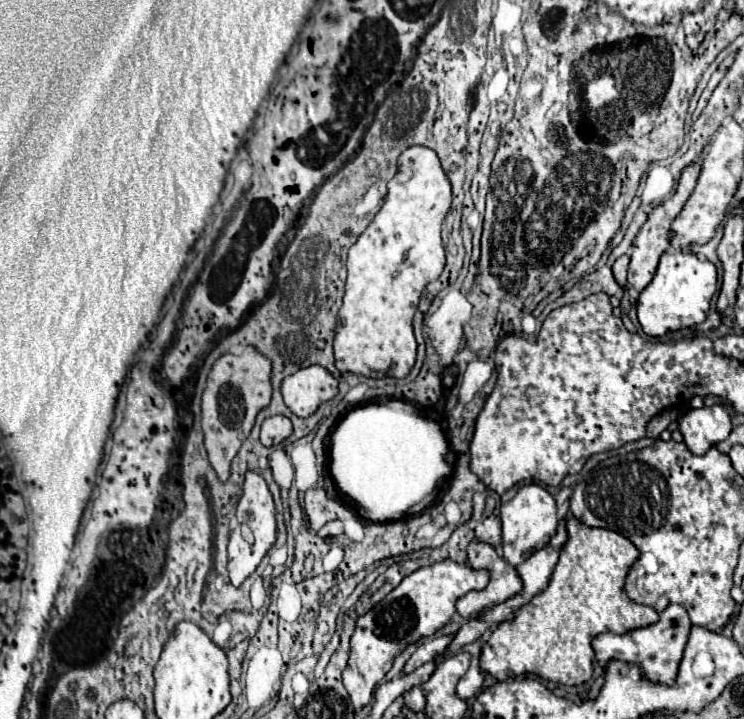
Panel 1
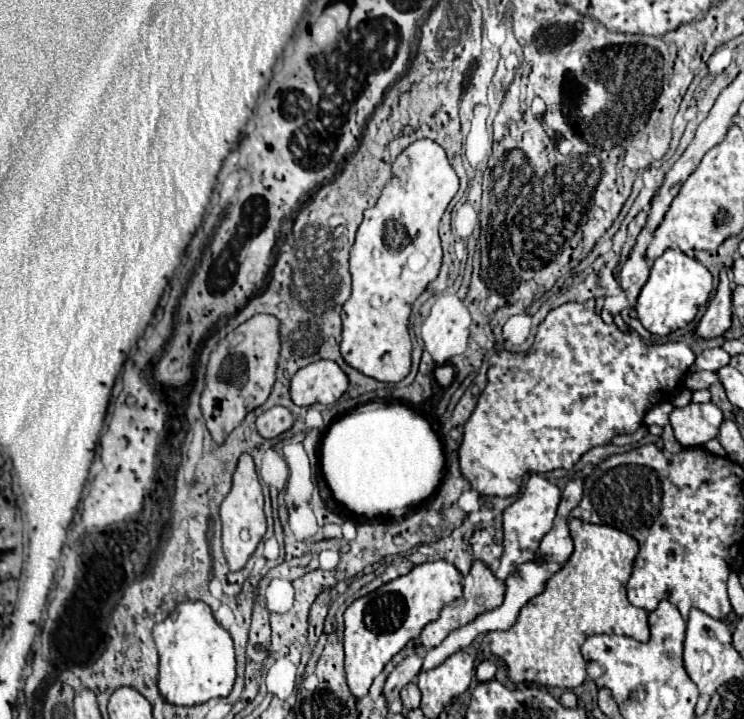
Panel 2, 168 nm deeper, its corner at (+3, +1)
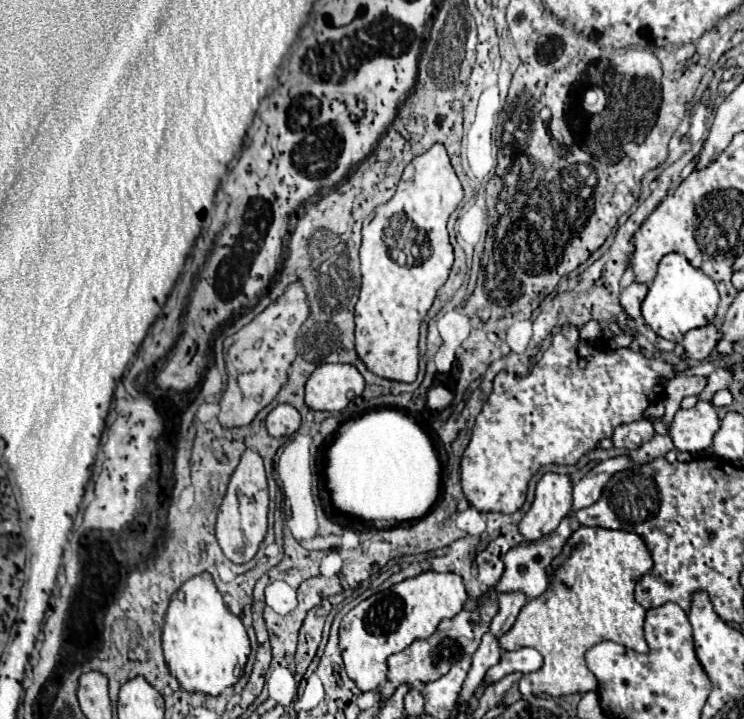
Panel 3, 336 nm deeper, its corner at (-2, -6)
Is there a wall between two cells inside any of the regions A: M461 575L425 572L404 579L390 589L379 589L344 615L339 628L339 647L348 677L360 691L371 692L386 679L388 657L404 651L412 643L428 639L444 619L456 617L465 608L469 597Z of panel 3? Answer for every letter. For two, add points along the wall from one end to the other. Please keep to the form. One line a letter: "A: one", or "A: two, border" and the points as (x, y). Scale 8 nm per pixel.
A: one

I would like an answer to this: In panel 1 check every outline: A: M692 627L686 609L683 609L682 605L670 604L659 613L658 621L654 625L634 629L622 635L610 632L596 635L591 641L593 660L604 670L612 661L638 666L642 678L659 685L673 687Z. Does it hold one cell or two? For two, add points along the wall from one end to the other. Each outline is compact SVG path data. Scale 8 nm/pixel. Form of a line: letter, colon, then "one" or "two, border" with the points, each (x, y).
A: one

